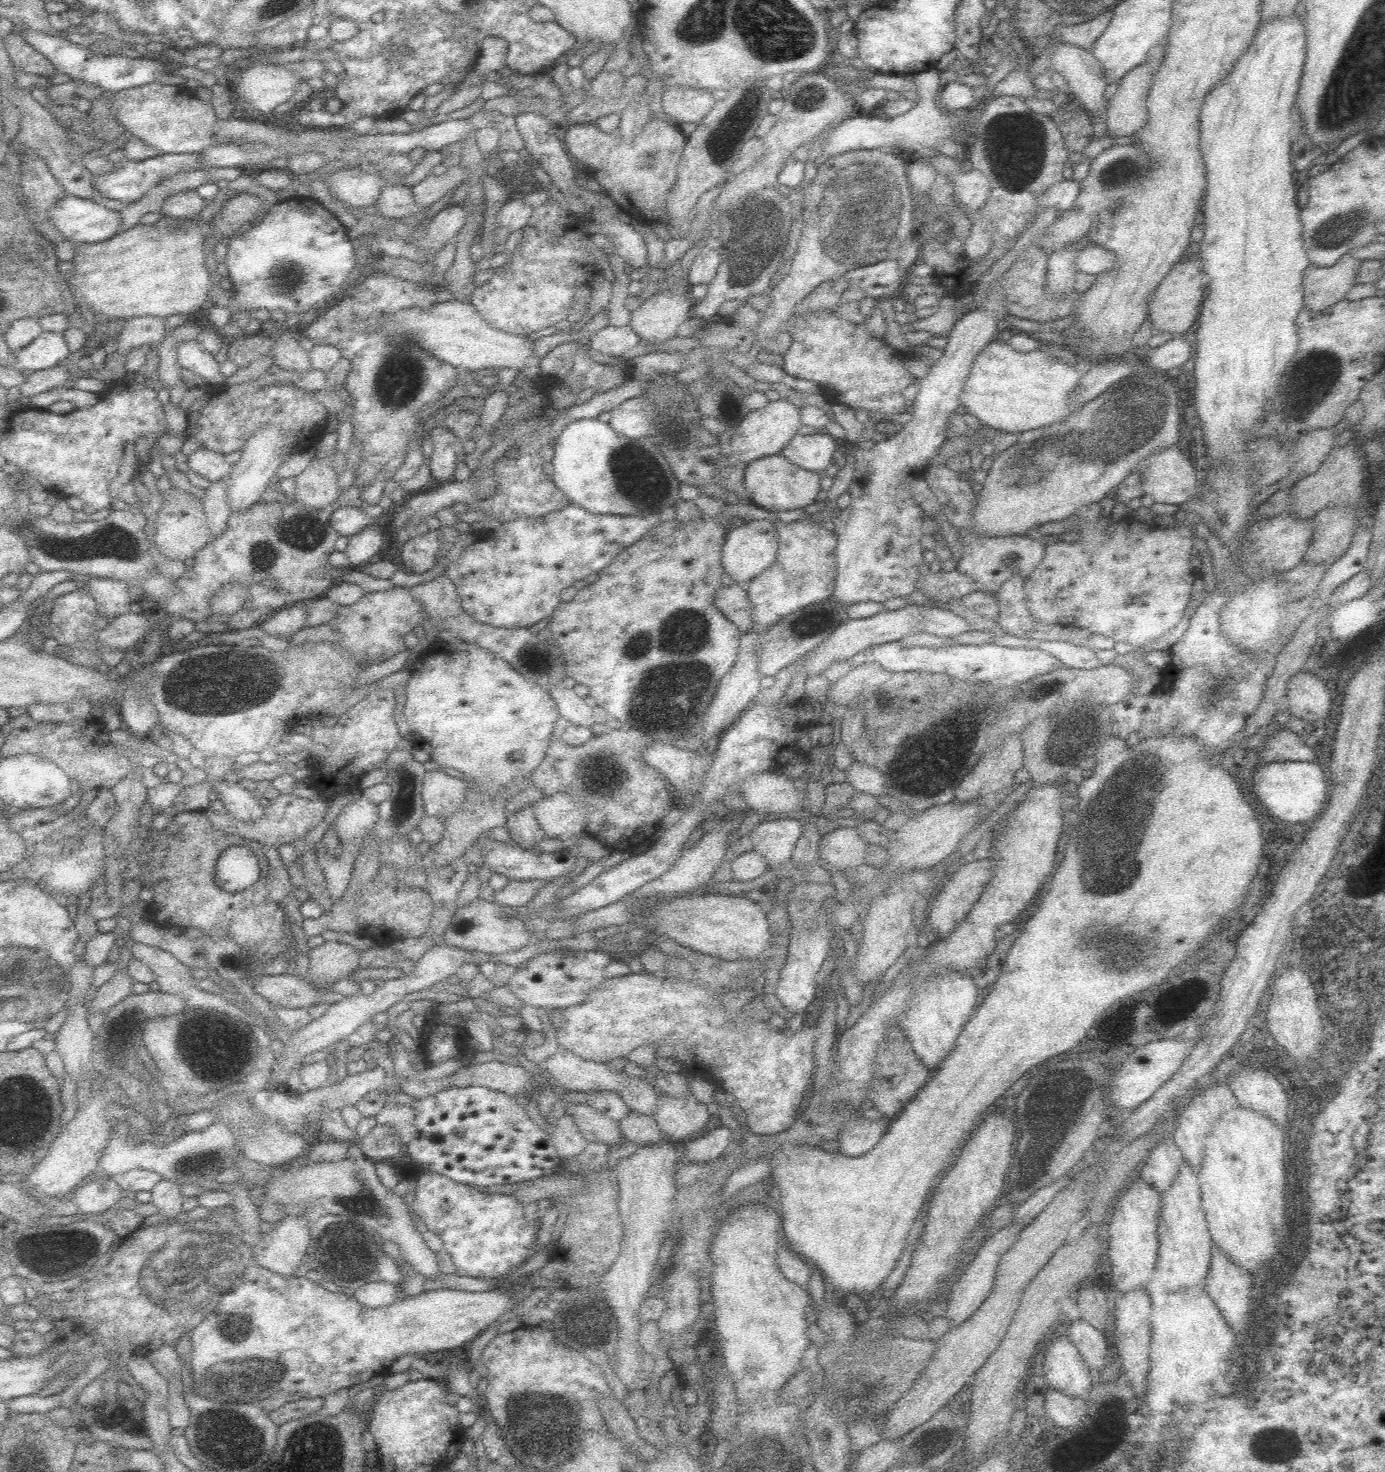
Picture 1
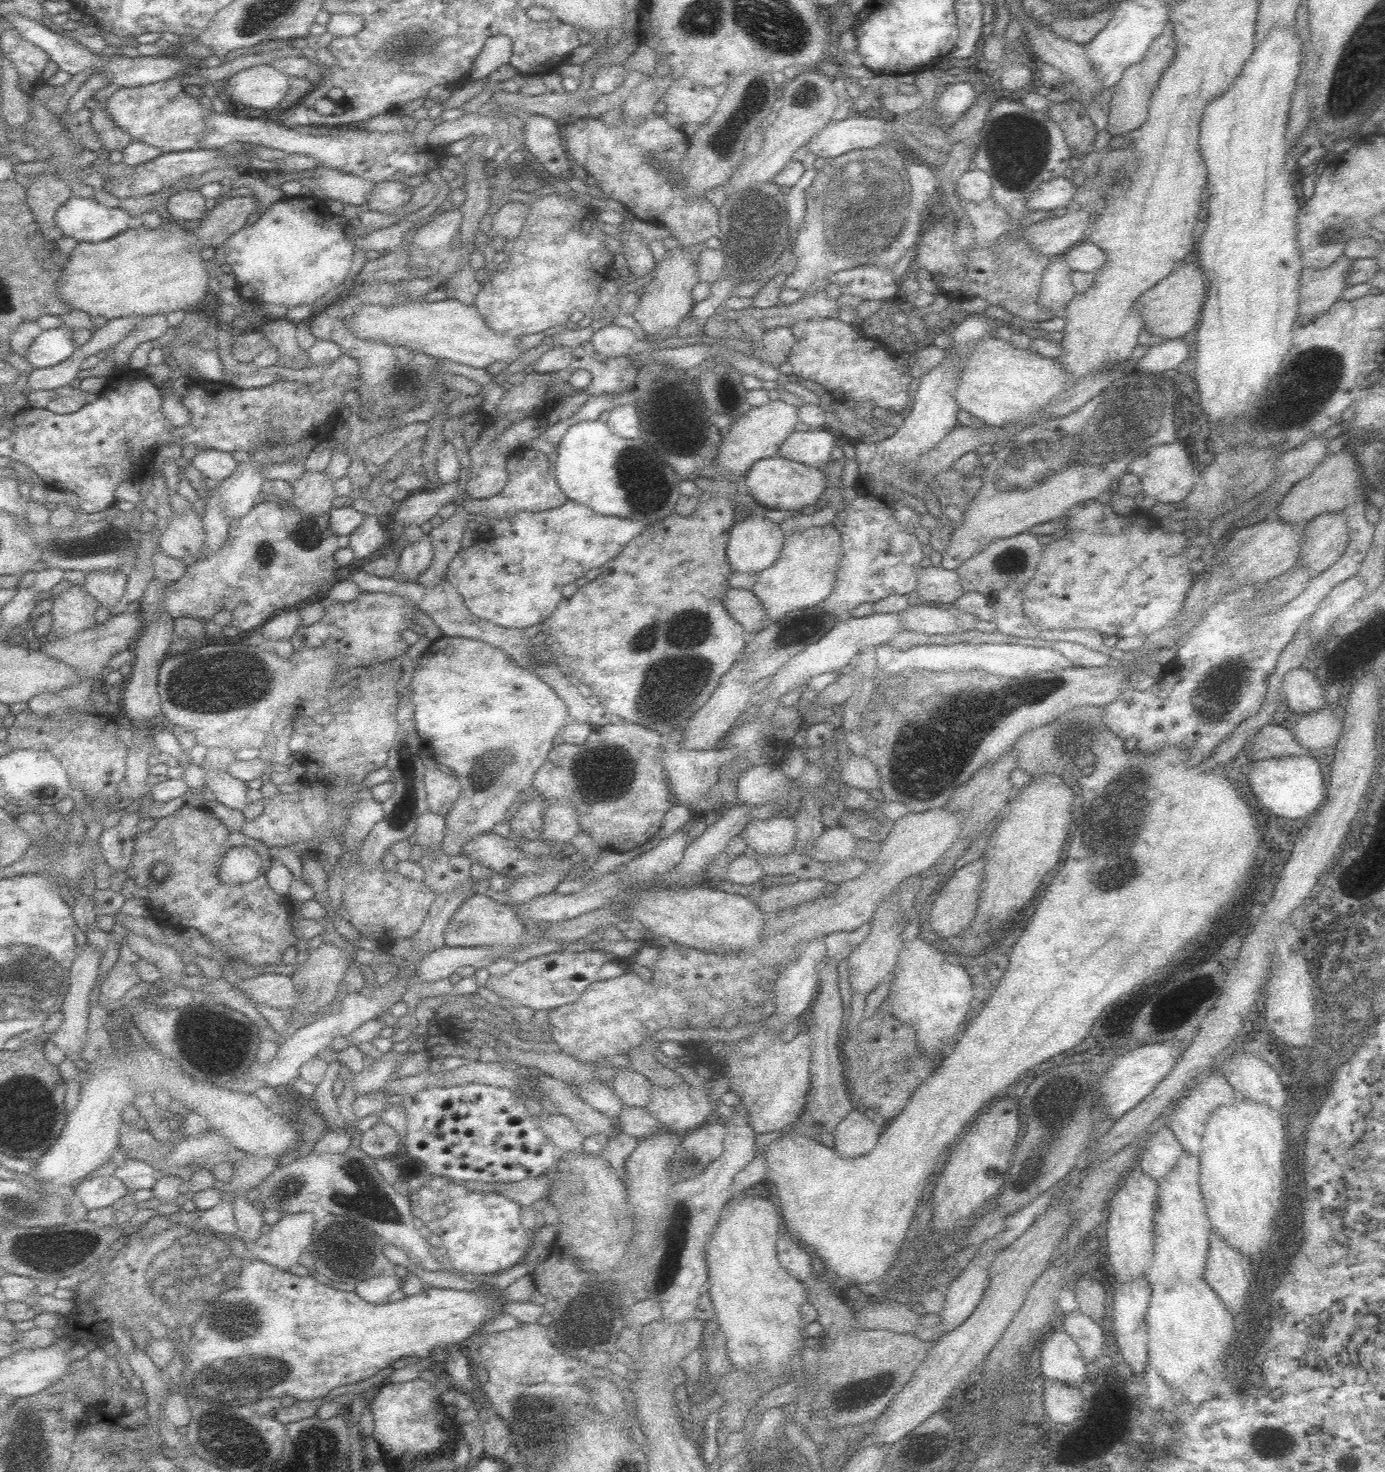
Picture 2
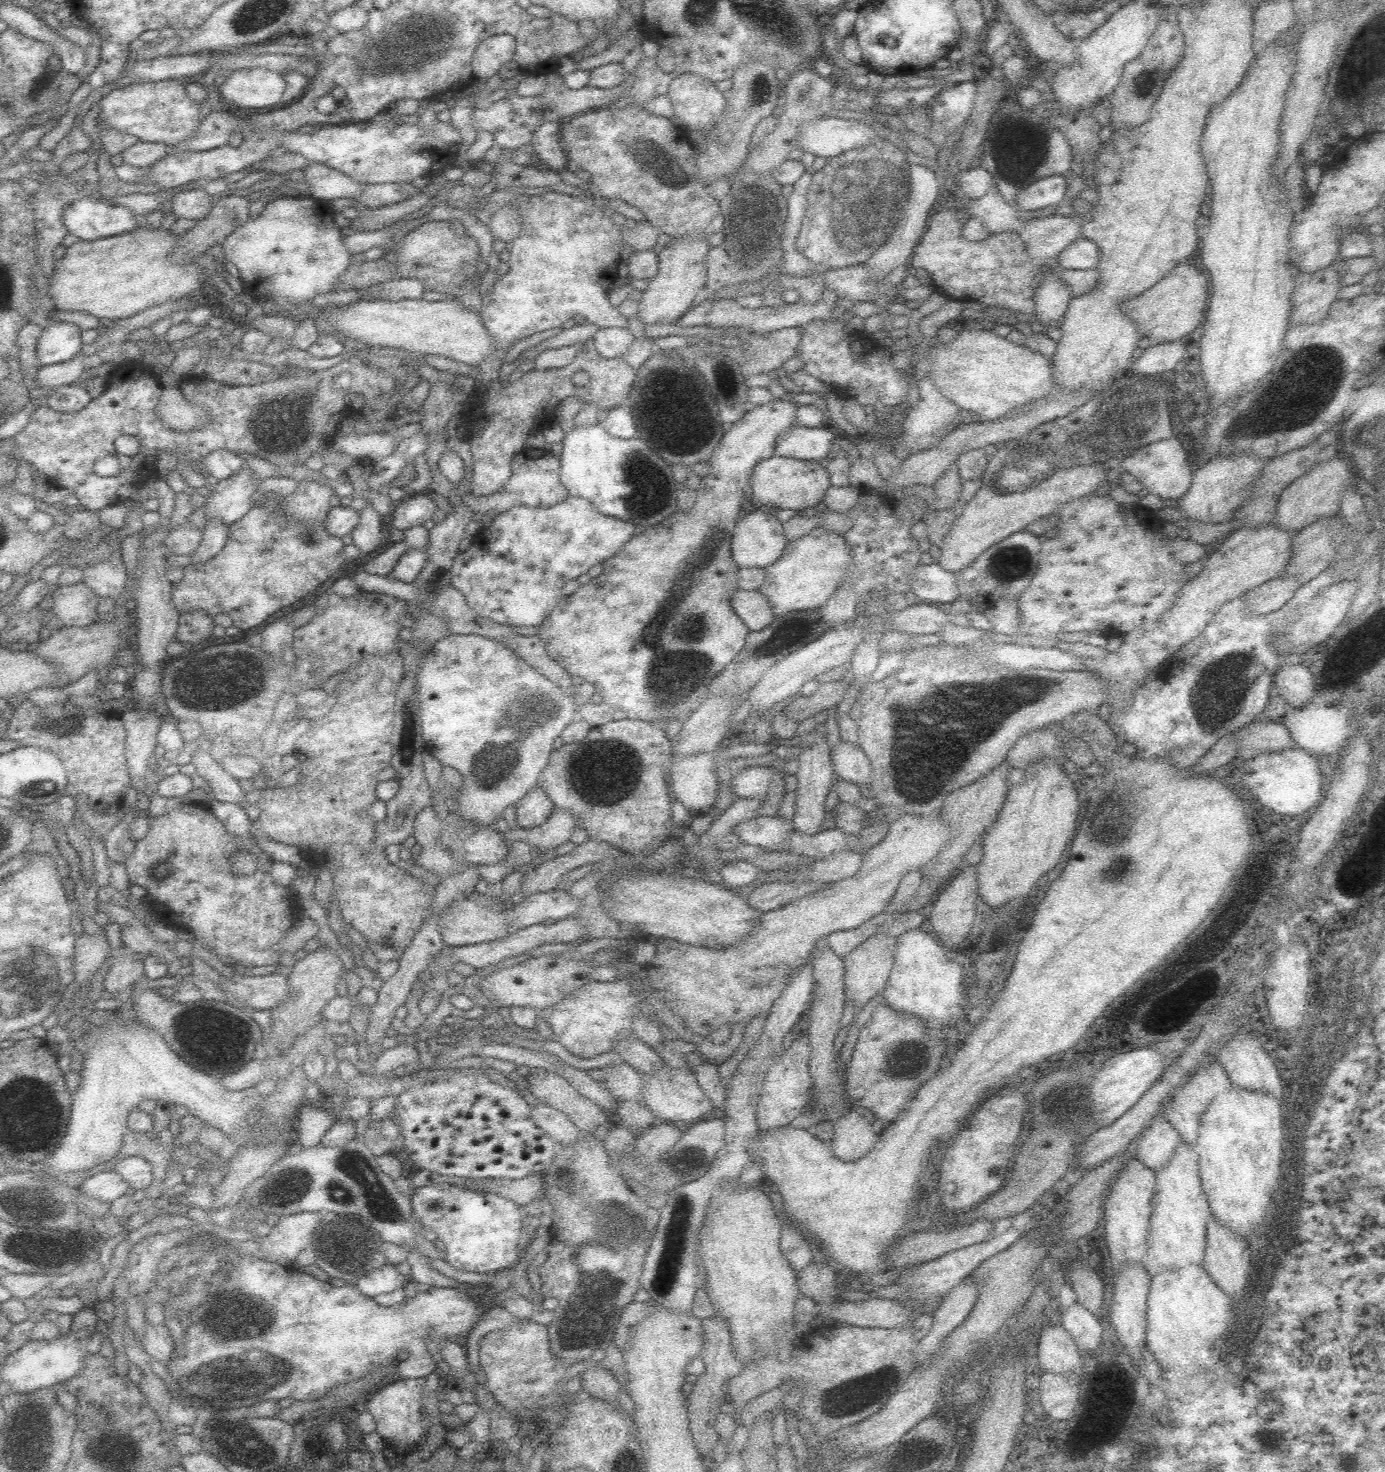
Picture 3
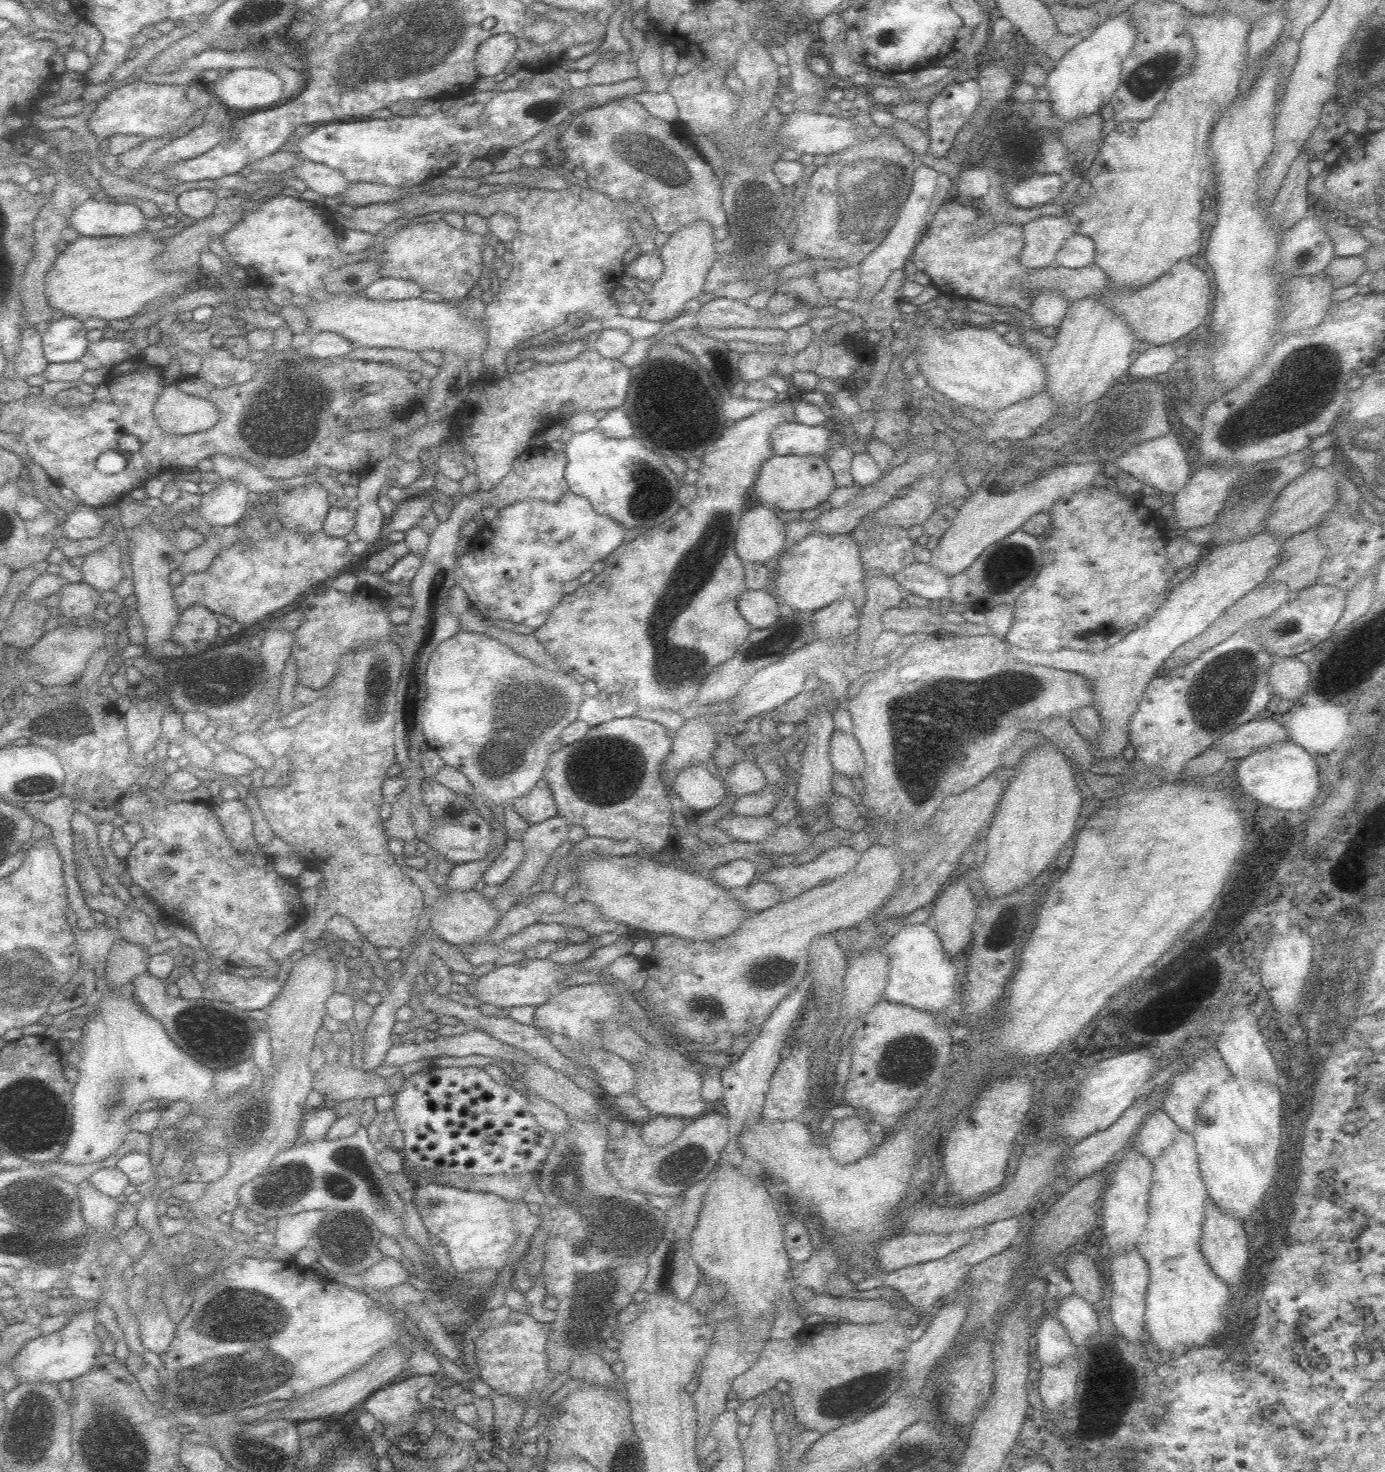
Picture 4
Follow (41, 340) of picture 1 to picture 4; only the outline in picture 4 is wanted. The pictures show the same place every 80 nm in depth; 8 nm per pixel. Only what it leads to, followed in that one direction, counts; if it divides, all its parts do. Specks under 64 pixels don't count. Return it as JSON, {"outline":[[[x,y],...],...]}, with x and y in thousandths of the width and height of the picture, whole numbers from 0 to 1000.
{"outline":[[[46,215],[30,223],[31,239],[35,247],[57,245],[64,239],[63,224],[55,216]]]}

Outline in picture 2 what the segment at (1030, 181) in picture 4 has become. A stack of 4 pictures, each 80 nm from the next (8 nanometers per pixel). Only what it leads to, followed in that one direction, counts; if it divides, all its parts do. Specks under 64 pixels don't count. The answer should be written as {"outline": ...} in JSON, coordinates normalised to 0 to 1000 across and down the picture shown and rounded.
{"outline":[[[764,120],[761,122],[753,124],[748,127],[742,134],[742,143],[755,143],[762,145],[770,141],[771,137],[775,133],[778,126],[772,121]]]}

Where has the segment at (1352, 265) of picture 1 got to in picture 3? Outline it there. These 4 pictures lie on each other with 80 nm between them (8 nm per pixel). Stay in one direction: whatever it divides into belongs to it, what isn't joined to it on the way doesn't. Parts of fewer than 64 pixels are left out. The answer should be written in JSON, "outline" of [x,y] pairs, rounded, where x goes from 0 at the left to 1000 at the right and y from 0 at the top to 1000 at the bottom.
{"outline":[[[964,179],[950,185],[936,185],[931,221],[950,220],[959,215],[960,207],[965,203],[968,187]]]}

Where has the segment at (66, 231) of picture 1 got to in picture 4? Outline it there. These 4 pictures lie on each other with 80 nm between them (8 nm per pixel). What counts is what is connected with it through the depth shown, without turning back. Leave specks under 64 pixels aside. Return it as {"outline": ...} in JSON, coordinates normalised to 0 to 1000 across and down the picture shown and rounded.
{"outline":[[[65,135],[53,143],[50,154],[59,160],[94,160],[105,156],[101,142],[98,137],[84,139]]]}

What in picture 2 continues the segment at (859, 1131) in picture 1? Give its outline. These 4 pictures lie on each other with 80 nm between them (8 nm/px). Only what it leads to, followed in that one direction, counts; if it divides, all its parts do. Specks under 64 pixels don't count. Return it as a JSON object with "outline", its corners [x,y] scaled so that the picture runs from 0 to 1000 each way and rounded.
{"outline":[[[615,753],[602,767],[601,781],[609,787],[624,785],[632,779],[637,765],[627,760],[623,753]]]}

